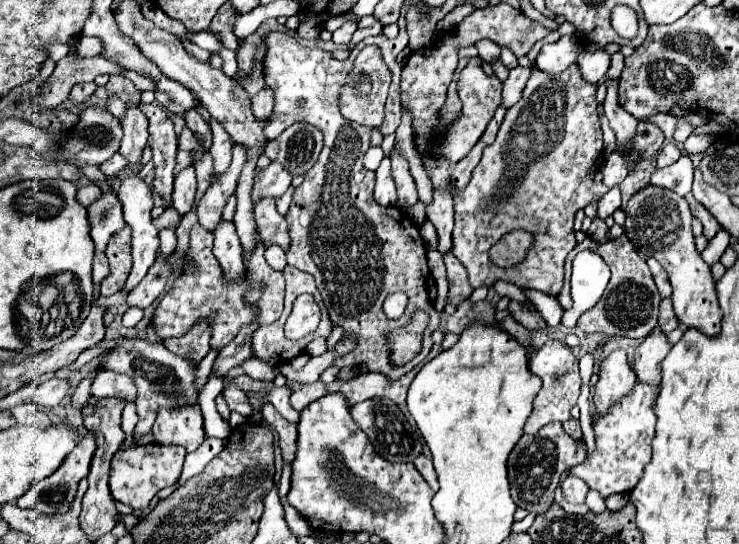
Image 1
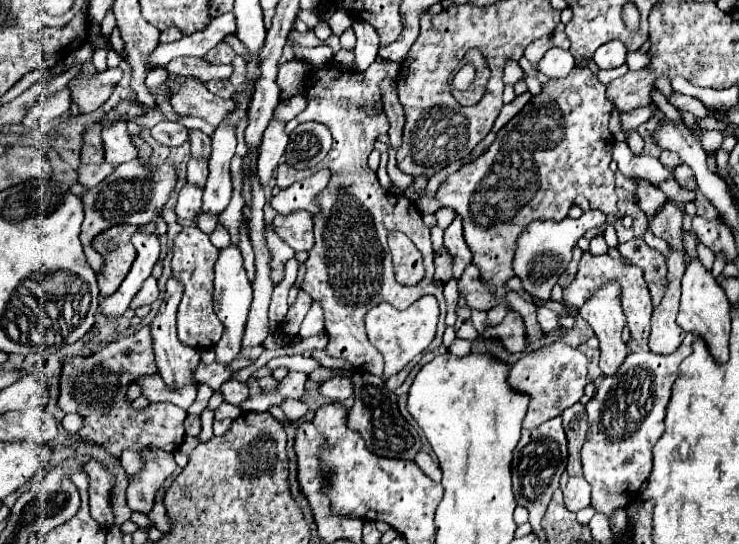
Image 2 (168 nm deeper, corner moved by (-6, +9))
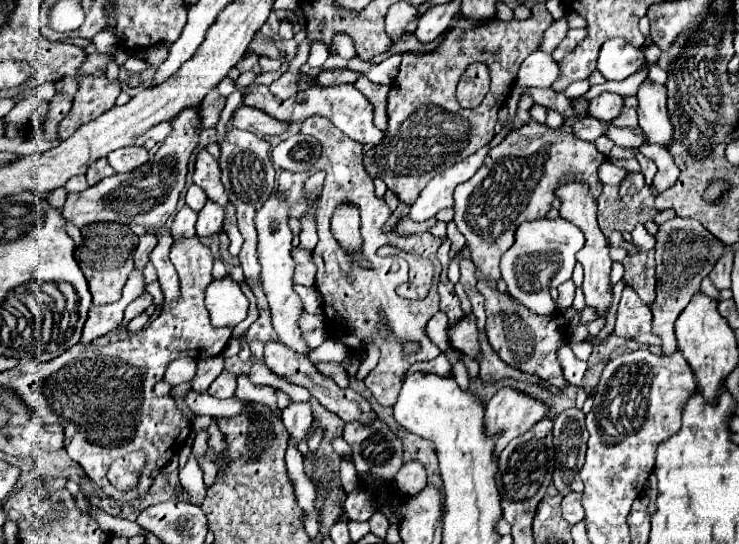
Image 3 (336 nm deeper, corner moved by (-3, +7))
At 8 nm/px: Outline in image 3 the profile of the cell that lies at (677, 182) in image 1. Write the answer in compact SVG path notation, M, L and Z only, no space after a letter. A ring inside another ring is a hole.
M602 162L600 168L598 168L598 178L602 184L620 184L624 178L626 178L626 170L624 168L618 168L614 166L612 162Z

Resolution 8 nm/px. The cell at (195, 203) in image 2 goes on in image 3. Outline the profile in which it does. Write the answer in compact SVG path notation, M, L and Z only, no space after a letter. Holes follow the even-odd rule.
M184 206L184 210L180 210L174 216L174 222L170 226L170 234L176 240L180 240L180 238L192 238L192 236L196 236L194 224L196 224L196 212L192 212L188 206Z

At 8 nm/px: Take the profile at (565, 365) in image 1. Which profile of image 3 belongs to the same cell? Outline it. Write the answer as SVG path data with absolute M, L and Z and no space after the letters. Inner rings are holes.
M502 388L486 406L484 412L484 432L486 436L498 436L494 444L494 456L516 436L524 434L538 420L548 414L548 406L524 396L516 390Z

